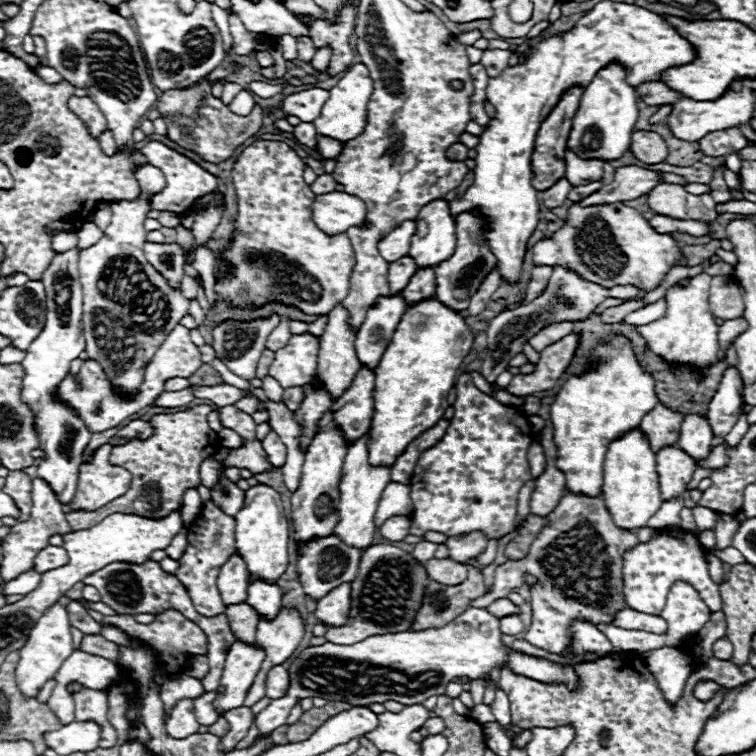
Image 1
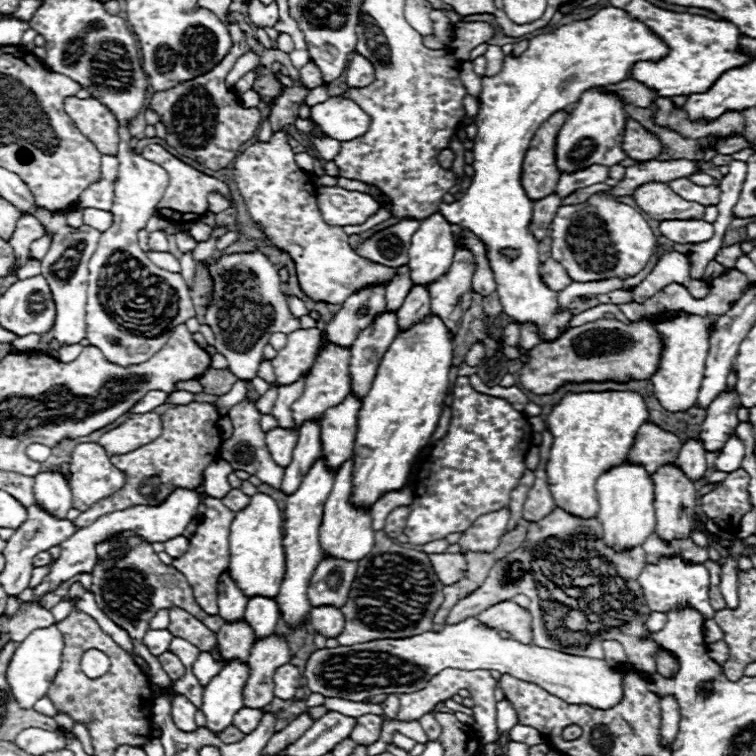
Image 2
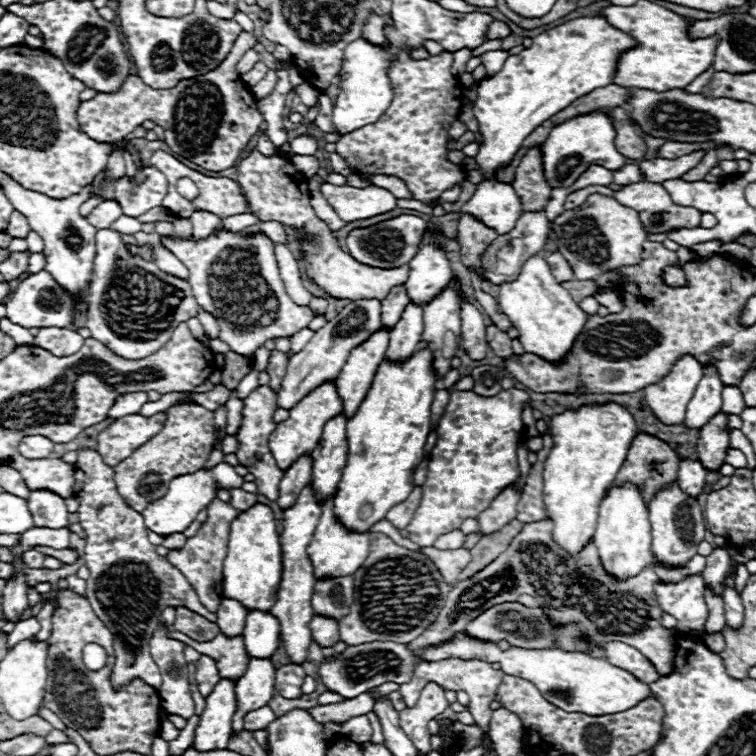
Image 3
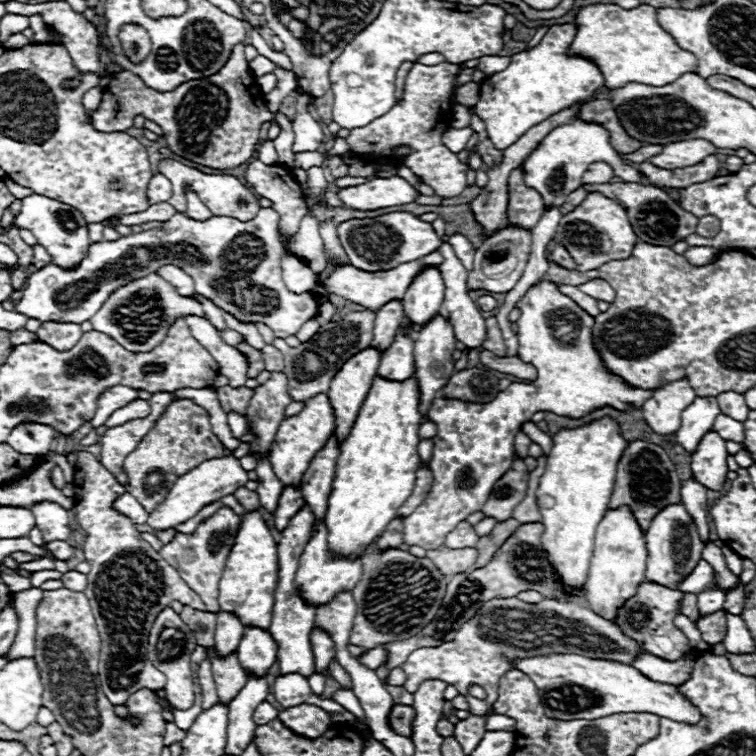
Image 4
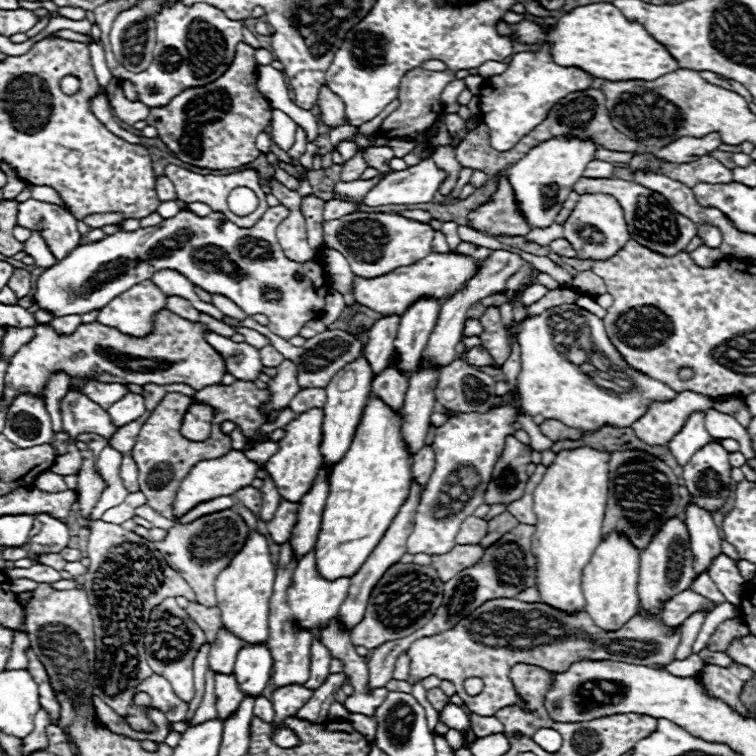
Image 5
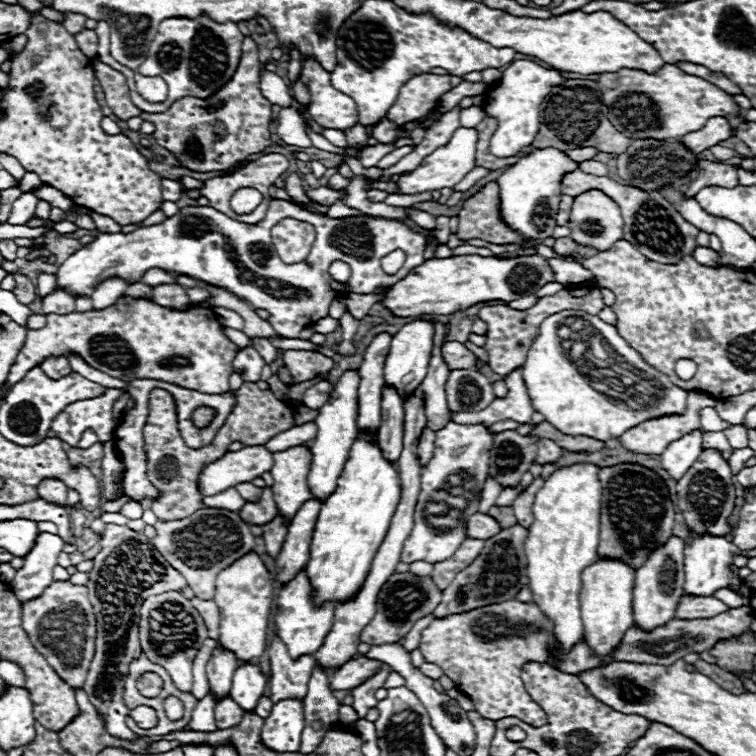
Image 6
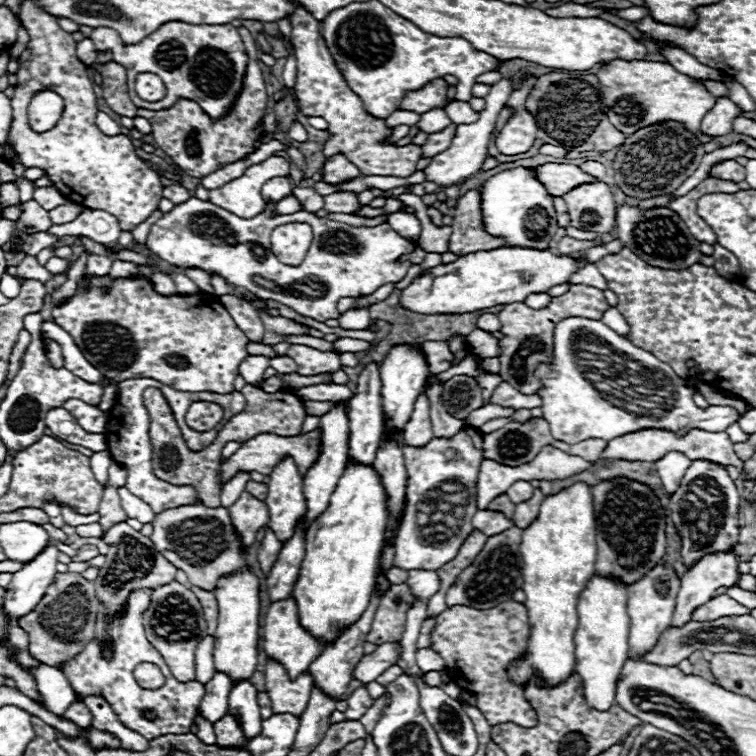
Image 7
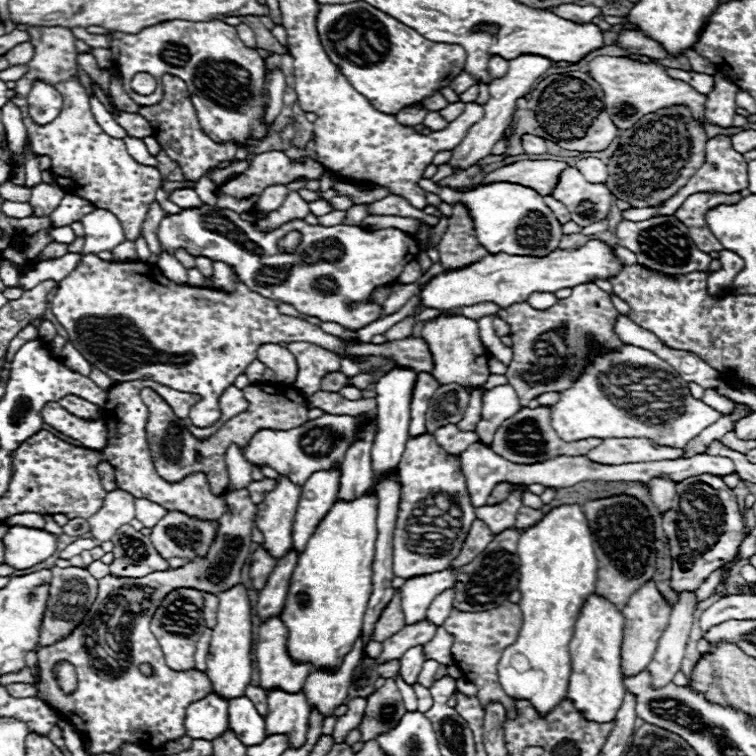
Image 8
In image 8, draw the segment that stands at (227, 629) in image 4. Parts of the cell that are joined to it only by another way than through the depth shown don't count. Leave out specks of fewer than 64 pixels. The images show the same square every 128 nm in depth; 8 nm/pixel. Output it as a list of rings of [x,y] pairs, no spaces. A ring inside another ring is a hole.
[[[212,692],[188,708],[184,724],[192,740],[214,740],[228,730],[228,702]]]

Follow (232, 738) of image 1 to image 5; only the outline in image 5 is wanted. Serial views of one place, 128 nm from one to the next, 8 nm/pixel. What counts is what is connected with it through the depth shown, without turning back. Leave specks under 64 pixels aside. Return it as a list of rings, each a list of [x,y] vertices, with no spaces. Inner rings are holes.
[[[258,696],[254,702],[254,714],[264,720],[264,722],[272,722],[274,720],[274,710],[272,710],[272,702],[264,696]]]

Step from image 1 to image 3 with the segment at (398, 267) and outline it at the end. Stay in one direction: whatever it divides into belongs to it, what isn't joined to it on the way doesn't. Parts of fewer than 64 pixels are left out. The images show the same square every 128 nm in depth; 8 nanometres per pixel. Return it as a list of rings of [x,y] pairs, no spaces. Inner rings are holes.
[[[398,286],[398,288],[392,288],[392,292],[382,300],[382,326],[386,330],[392,330],[396,326],[396,322],[400,320],[404,308],[408,306],[408,296],[406,296],[406,288],[404,286]]]

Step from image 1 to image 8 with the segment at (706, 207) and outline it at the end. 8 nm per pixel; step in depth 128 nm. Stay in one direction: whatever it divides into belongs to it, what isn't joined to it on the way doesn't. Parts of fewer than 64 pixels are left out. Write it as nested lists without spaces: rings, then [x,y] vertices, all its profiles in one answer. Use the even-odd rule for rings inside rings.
[[[520,160],[486,174],[480,186],[496,180],[504,180],[512,184],[524,184],[526,188],[536,188],[540,196],[548,196],[556,186],[560,170],[564,170],[566,166],[568,164],[556,160]],[[658,216],[644,222],[622,220],[616,228],[618,244],[628,248],[638,256],[638,262],[646,268],[660,270],[666,274],[688,274],[688,272],[710,272],[710,254],[696,248],[696,244],[688,238],[688,228],[680,224],[674,216]]]

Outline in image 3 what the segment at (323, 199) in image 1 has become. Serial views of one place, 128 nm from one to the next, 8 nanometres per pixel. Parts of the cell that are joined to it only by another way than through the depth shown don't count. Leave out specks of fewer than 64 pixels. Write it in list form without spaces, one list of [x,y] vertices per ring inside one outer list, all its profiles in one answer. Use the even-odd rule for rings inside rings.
[[[294,154],[294,156],[290,156],[290,160],[292,160],[294,168],[296,168],[298,172],[302,172],[304,176],[316,174],[316,169],[320,167],[316,156],[300,156],[300,154]],[[324,182],[322,194],[344,222],[384,214],[398,206],[398,198],[390,190],[374,184],[366,188],[354,188],[354,186],[334,186]]]

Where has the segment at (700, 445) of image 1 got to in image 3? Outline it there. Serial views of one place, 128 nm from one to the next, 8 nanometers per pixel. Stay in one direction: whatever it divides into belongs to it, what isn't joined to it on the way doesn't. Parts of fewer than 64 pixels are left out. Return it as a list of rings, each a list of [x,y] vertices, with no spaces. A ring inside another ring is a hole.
[[[684,460],[684,462],[680,462],[678,484],[680,484],[682,492],[686,492],[694,500],[698,500],[698,496],[704,492],[704,486],[706,486],[706,470],[702,468],[702,464],[698,460],[696,462]]]

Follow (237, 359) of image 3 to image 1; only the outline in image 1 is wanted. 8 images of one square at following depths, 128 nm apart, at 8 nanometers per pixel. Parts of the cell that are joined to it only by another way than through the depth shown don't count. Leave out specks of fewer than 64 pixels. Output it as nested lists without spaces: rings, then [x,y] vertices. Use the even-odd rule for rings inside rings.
[[[204,364],[200,368],[200,372],[196,372],[192,378],[190,378],[190,384],[192,386],[216,386],[216,384],[222,384],[224,380],[218,376],[218,372],[210,366],[210,364]]]

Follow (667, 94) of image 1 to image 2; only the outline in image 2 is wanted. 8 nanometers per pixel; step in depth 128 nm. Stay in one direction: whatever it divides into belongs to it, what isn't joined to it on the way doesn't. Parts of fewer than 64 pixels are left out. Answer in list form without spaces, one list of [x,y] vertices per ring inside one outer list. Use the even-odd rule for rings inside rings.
[[[624,80],[620,84],[612,84],[612,86],[606,86],[602,90],[616,92],[626,104],[634,104],[640,108],[648,108],[658,98],[656,92],[652,92],[650,88],[646,88],[644,84],[640,84],[636,80]]]

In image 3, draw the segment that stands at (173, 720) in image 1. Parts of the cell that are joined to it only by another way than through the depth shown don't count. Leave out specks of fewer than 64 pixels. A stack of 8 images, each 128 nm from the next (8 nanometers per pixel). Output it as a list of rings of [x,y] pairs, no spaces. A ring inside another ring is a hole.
[[[162,624],[150,640],[152,660],[156,660],[164,678],[162,686],[157,690],[162,700],[160,704],[168,714],[178,714],[188,720],[190,716],[194,716],[194,702],[190,696],[188,662],[184,658],[184,648],[184,642],[168,638],[168,628]]]

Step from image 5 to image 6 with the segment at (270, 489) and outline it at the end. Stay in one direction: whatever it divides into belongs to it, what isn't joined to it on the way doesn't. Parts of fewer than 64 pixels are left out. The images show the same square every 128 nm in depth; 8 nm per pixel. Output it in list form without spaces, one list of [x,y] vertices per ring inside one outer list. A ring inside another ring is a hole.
[[[264,488],[262,498],[258,502],[246,502],[238,514],[250,526],[254,526],[254,524],[262,526],[262,524],[268,524],[268,520],[274,520],[278,516],[278,510],[276,510],[276,502],[272,498],[272,490]]]

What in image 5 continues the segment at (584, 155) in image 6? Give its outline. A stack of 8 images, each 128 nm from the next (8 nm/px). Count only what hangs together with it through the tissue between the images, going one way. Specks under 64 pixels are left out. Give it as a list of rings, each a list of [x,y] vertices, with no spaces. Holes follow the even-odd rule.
[[[606,148],[596,150],[596,160],[604,160],[604,162],[630,162],[630,158],[632,154],[626,154],[626,152],[614,152]]]

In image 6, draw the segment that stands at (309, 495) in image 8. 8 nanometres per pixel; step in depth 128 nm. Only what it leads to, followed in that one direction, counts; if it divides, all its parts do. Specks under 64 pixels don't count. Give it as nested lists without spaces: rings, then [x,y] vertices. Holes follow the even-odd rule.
[[[348,370],[336,382],[328,404],[324,404],[324,408],[320,408],[320,414],[314,420],[318,426],[318,432],[316,432],[316,438],[312,440],[312,446],[310,446],[312,448],[312,464],[310,464],[310,474],[308,474],[308,488],[310,488],[312,496],[318,498],[320,502],[324,502],[336,490],[344,462],[348,460],[348,452],[358,436],[358,430],[356,430],[358,382],[360,382],[358,372]]]

